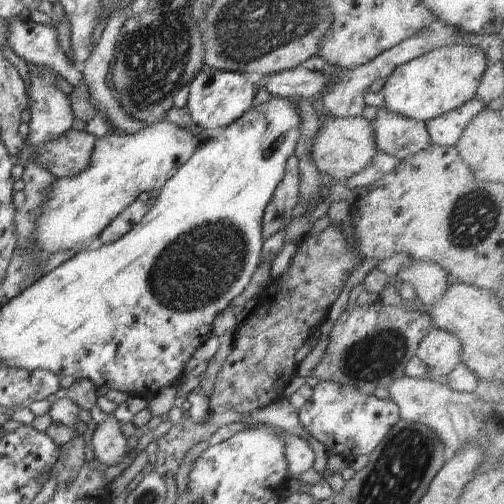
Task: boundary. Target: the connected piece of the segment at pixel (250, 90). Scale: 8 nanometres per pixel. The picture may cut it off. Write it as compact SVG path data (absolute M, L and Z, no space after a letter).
M203 67L189 84L185 111L198 127L224 128L238 120L252 106L257 91L258 86L252 76L238 71L219 71L212 67Z

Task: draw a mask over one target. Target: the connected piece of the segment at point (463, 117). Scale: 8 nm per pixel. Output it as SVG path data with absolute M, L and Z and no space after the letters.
M476 96L456 110L450 110L434 120L428 120L425 125L430 140L434 145L456 147L456 142L462 136L468 122L486 106L487 104Z

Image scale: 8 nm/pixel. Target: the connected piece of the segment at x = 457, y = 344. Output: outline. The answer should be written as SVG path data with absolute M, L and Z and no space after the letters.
M433 328L420 342L417 356L429 370L432 380L447 377L456 365L463 363L462 343L450 332Z

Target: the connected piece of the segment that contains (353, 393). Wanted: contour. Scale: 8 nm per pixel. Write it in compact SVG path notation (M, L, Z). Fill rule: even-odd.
M328 380L313 386L310 400L297 412L302 427L324 444L331 460L344 458L348 462L355 460L356 456L369 456L400 420L398 407L390 399L382 400L372 394L366 396L352 386L340 386Z

